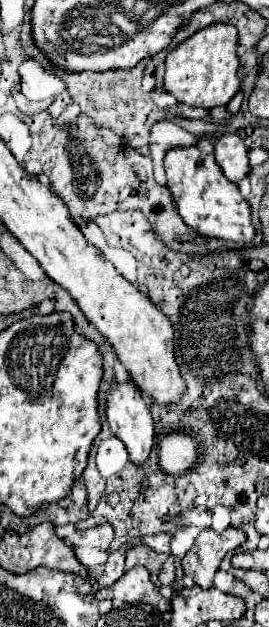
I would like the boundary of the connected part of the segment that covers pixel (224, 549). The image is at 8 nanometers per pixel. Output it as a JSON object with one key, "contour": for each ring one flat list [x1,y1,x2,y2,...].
{"contour":[[211,528,203,530,183,558,183,572,187,576,193,576,199,588,211,588,213,576,225,554,237,550,245,542,245,538,247,536,237,528,227,528,221,534,213,532]]}

